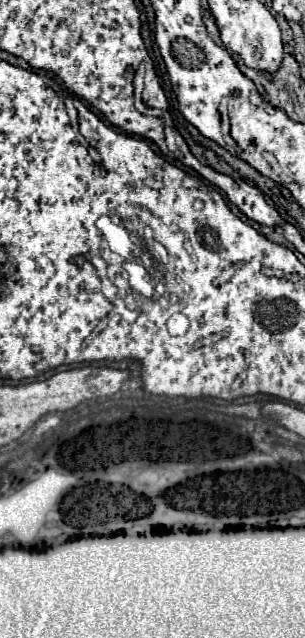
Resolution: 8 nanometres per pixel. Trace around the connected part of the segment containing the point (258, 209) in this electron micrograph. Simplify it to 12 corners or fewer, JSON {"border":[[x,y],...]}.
{"border":[[182,136],[176,145],[210,184],[226,192],[228,200],[250,220],[274,226],[282,218],[264,194],[244,180],[200,164]]}

